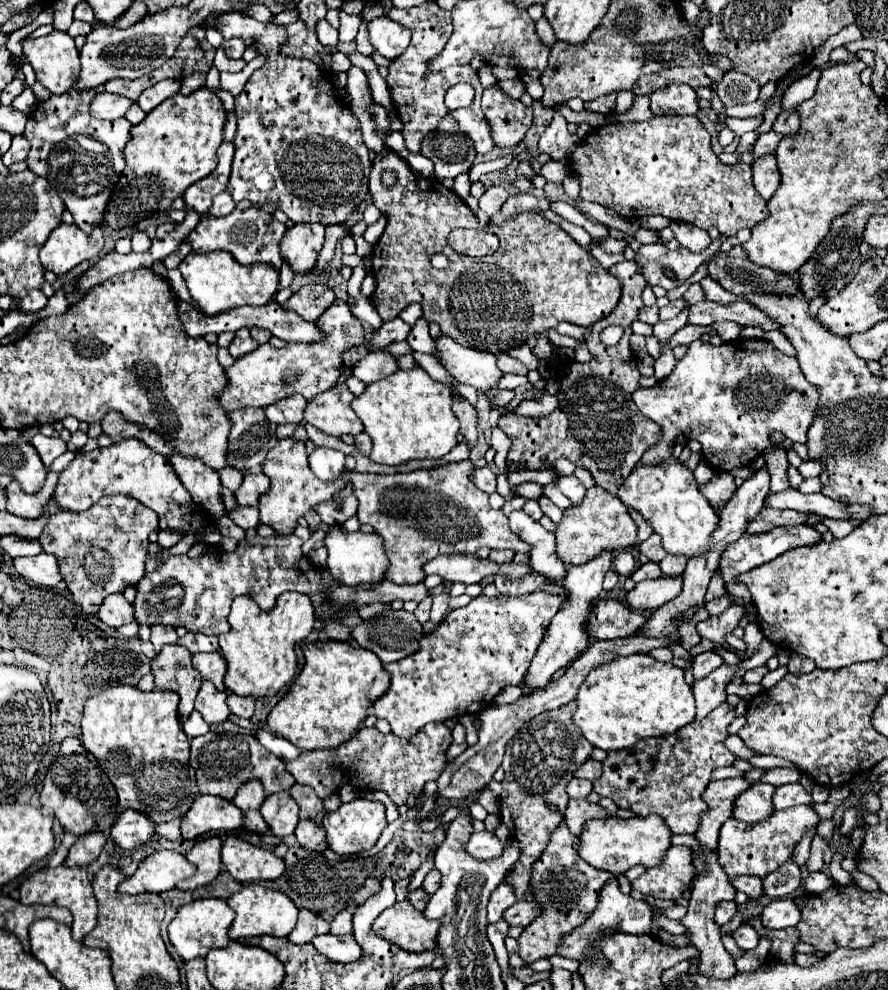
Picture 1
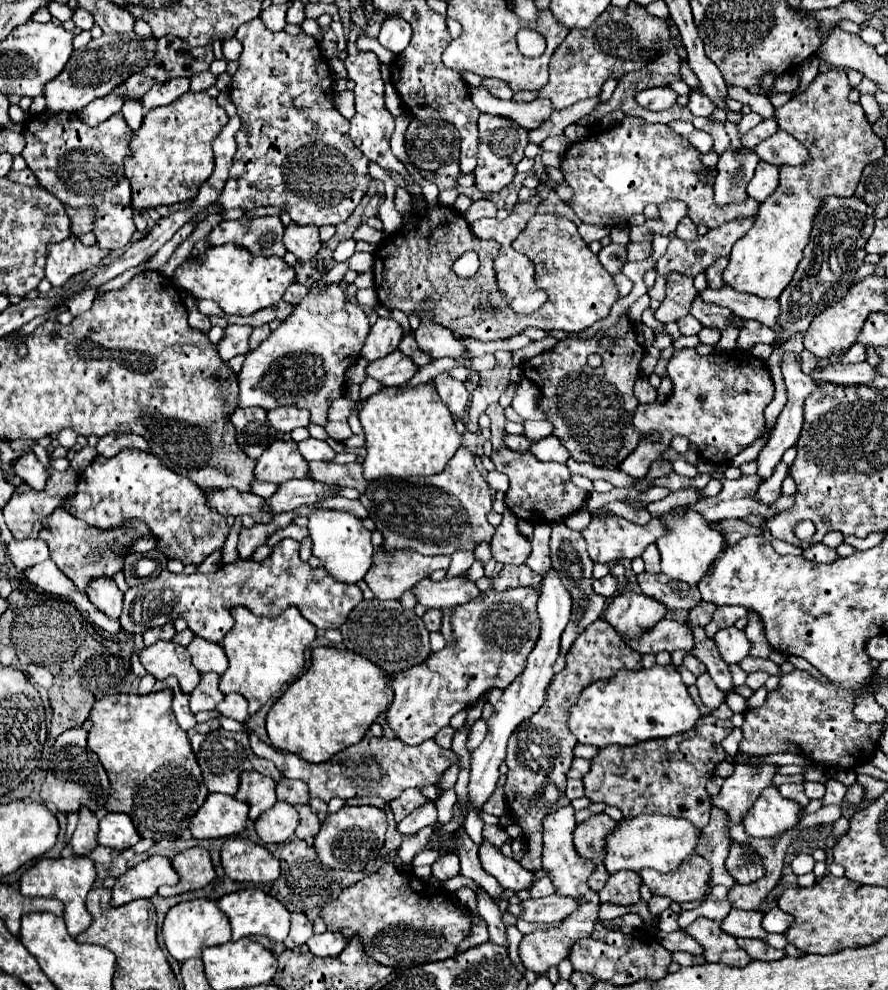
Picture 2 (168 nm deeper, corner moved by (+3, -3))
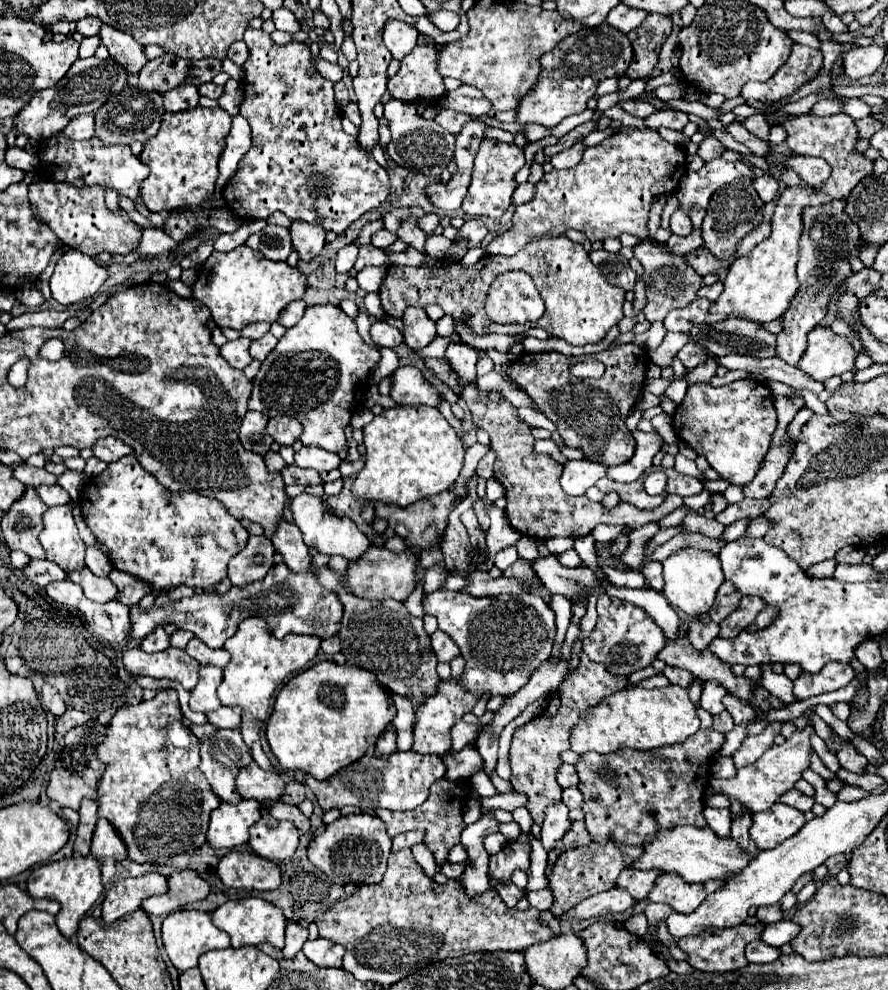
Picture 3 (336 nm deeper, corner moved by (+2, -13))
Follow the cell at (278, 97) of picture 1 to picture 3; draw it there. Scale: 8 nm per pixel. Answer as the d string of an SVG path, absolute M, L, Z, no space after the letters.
M247 29L245 31L245 39L243 39L249 47L249 59L245 61L243 69L245 69L245 97L243 97L243 103L241 103L241 115L249 121L251 129L253 129L253 145L251 149L243 155L241 163L239 163L239 169L235 173L235 177L229 179L227 187L223 189L223 197L227 201L227 207L231 213L235 213L237 217L241 219L267 219L269 215L273 215L275 211L281 211L285 213L289 219L301 219L301 221L307 221L307 223L313 223L313 225L323 225L327 231L335 231L335 233L343 233L353 221L357 221L363 213L379 207L387 195L389 195L389 173L373 159L369 157L369 153L363 151L363 147L357 143L357 137L351 137L347 135L343 129L341 129L341 109L337 107L335 103L335 97L333 97L333 83L323 79L321 73L313 67L311 63L311 51L309 51L309 45L305 43L287 43L287 45L277 45L273 43L273 39L261 31L261 29Z

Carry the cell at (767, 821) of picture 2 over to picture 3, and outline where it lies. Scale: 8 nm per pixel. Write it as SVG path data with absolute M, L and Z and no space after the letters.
M775 803L769 811L753 813L753 841L759 849L773 849L785 839L793 837L807 821L815 817L813 811L801 813L795 807Z

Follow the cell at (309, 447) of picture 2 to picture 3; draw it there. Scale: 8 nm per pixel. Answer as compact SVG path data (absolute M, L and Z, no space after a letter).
M309 445L309 447L301 447L295 453L295 465L297 467L305 467L305 469L315 469L315 471L331 471L337 469L341 463L339 455L333 451L327 451L323 447L317 445Z

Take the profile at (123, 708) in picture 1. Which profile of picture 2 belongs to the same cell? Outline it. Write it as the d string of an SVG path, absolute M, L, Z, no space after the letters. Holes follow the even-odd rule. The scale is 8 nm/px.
M162 689L150 695L108 695L94 703L88 719L92 723L88 731L88 747L98 755L110 779L106 809L130 815L142 837L154 841L180 837L180 833L188 829L192 813L204 803L208 791L204 789L188 735L176 725L172 691ZM164 769L188 769L188 773L166 777Z

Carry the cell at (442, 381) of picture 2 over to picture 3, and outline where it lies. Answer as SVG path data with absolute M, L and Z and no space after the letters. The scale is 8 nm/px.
M451 343L445 351L445 355L449 355L449 361L453 363L453 371L457 371L461 375L461 379L465 379L469 383L469 379L475 379L475 363L479 359L477 349L473 349L467 343Z

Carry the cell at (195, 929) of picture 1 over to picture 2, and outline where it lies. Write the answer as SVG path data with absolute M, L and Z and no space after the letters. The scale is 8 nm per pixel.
M192 899L192 901L178 903L168 911L168 915L164 919L164 927L162 927L162 937L164 937L164 945L170 951L170 955L176 961L184 963L186 959L202 957L202 949L206 949L206 947L224 945L226 941L230 941L230 921L218 909L218 905L214 901Z

